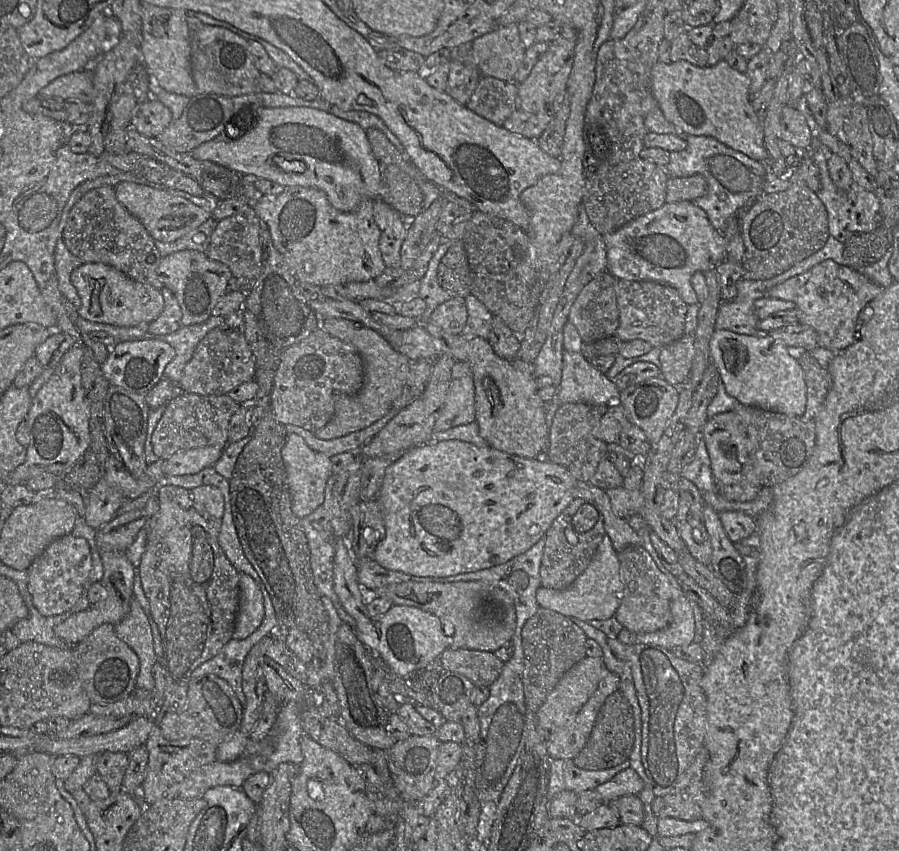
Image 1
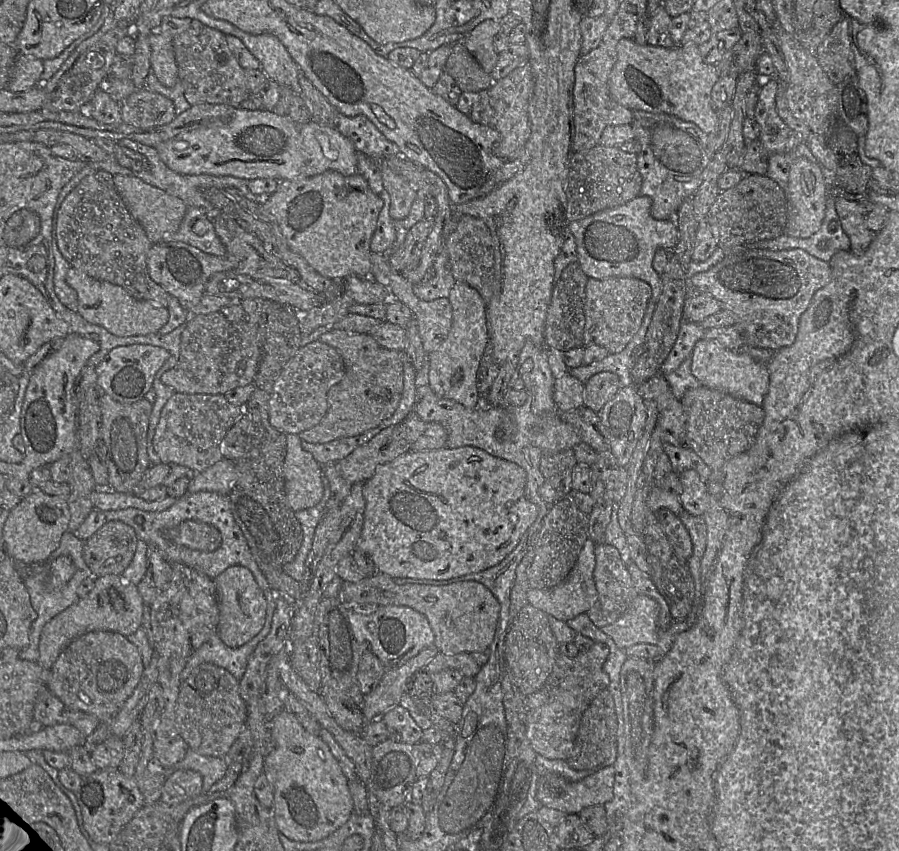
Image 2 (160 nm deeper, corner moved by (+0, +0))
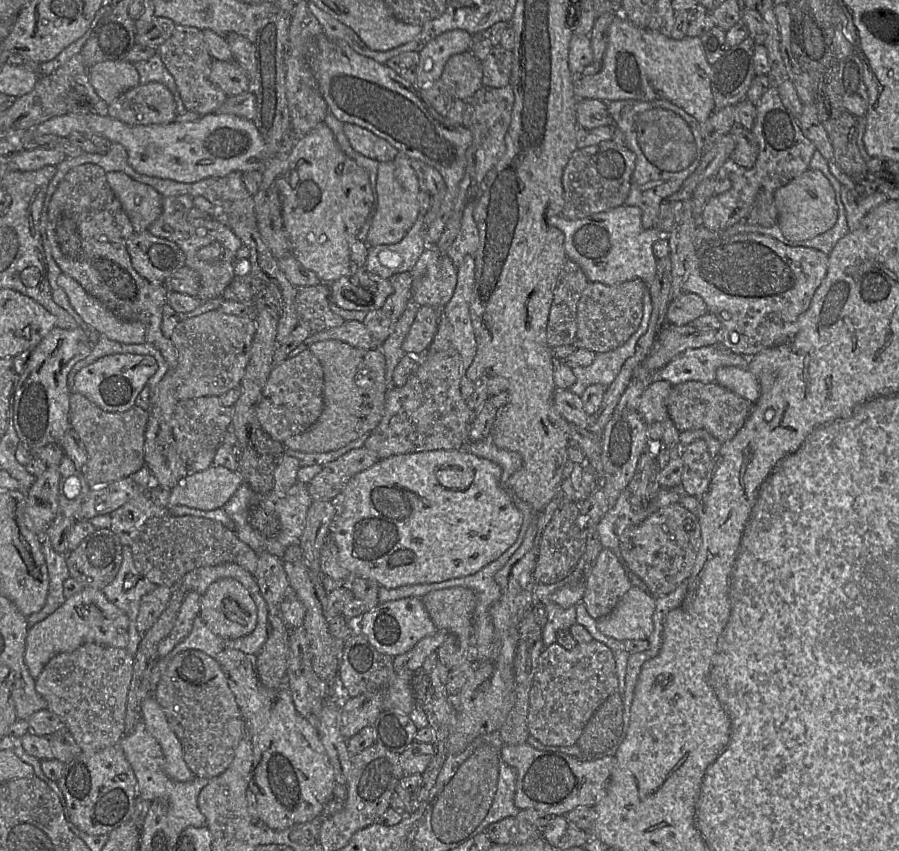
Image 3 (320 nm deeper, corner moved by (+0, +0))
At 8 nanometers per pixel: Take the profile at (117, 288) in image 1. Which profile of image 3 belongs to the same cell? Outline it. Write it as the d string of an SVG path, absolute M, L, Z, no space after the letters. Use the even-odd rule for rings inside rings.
M65 273L58 276L57 283L66 292L72 307L82 320L100 334L125 344L145 343L146 327L143 323L117 317Z

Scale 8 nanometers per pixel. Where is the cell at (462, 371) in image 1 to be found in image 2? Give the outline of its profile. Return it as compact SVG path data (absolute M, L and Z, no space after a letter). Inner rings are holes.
M463 282L455 283L447 299L453 311L452 326L443 343L428 353L428 385L439 397L454 400L467 408L476 408L485 400L479 391L477 372L490 345L487 301L476 289Z

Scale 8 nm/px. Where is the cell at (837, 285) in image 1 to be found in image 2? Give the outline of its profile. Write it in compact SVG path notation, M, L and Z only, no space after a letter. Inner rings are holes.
M737 246L732 248L731 252L728 255L725 255L719 263L712 266L707 271L699 272L690 276L689 286L693 286L698 291L707 292L718 301L721 301L723 303L723 308L725 307L731 310L739 317L739 323L734 324L734 327L738 331L738 333L747 340L746 345L768 348L772 350L779 350L783 347L790 346L795 342L802 314L808 309L809 305L812 302L814 294L830 282L831 276L832 269L829 261L814 257L803 249L795 248L787 250L770 250Z

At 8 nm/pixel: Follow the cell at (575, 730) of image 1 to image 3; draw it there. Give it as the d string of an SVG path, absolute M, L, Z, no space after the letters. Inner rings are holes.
M592 640L567 650L554 642L545 647L529 692L529 734L547 746L572 746L599 706L617 691L615 659L603 643Z

